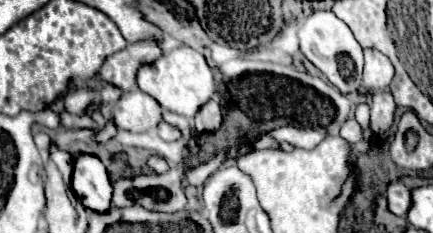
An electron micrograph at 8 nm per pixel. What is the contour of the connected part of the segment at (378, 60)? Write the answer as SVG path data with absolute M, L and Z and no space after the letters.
M374 48L364 50L366 66L364 66L364 86L372 90L384 90L394 78L394 66L390 58Z

